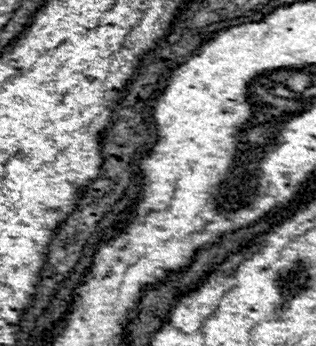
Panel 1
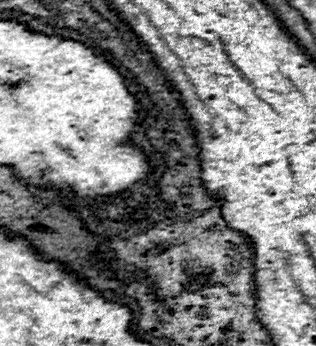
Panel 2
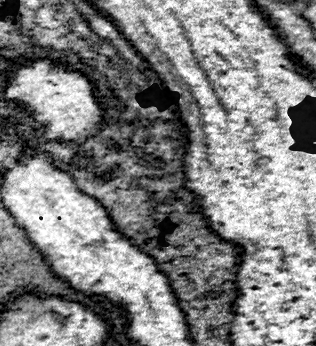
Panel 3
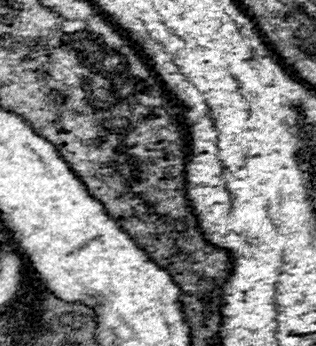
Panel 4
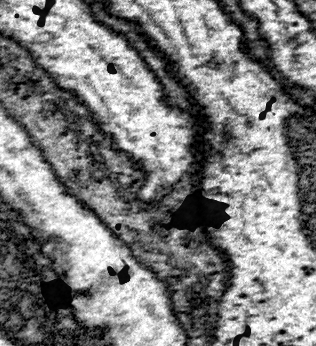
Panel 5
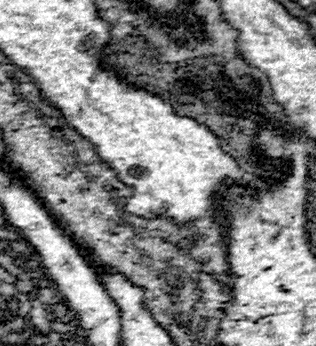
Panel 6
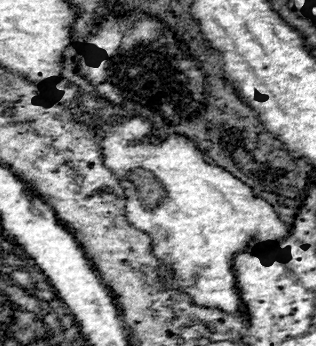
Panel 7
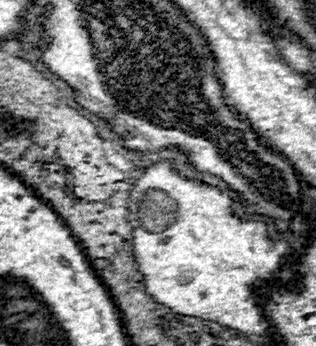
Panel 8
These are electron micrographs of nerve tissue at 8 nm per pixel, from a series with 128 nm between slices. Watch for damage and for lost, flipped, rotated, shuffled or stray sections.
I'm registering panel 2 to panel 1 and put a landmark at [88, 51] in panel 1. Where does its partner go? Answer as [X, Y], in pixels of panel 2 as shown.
[227, 51]

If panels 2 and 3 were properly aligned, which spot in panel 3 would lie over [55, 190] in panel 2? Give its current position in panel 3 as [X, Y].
[55, 190]

